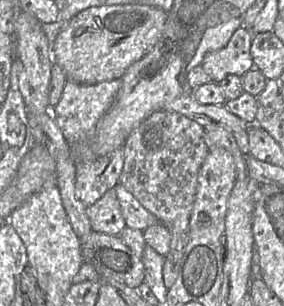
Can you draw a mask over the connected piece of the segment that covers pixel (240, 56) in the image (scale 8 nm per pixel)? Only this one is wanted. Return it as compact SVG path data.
M245 27L238 28L225 47L208 53L201 62L201 67L211 78L219 83L228 75L242 77L254 67L250 53L254 34Z

